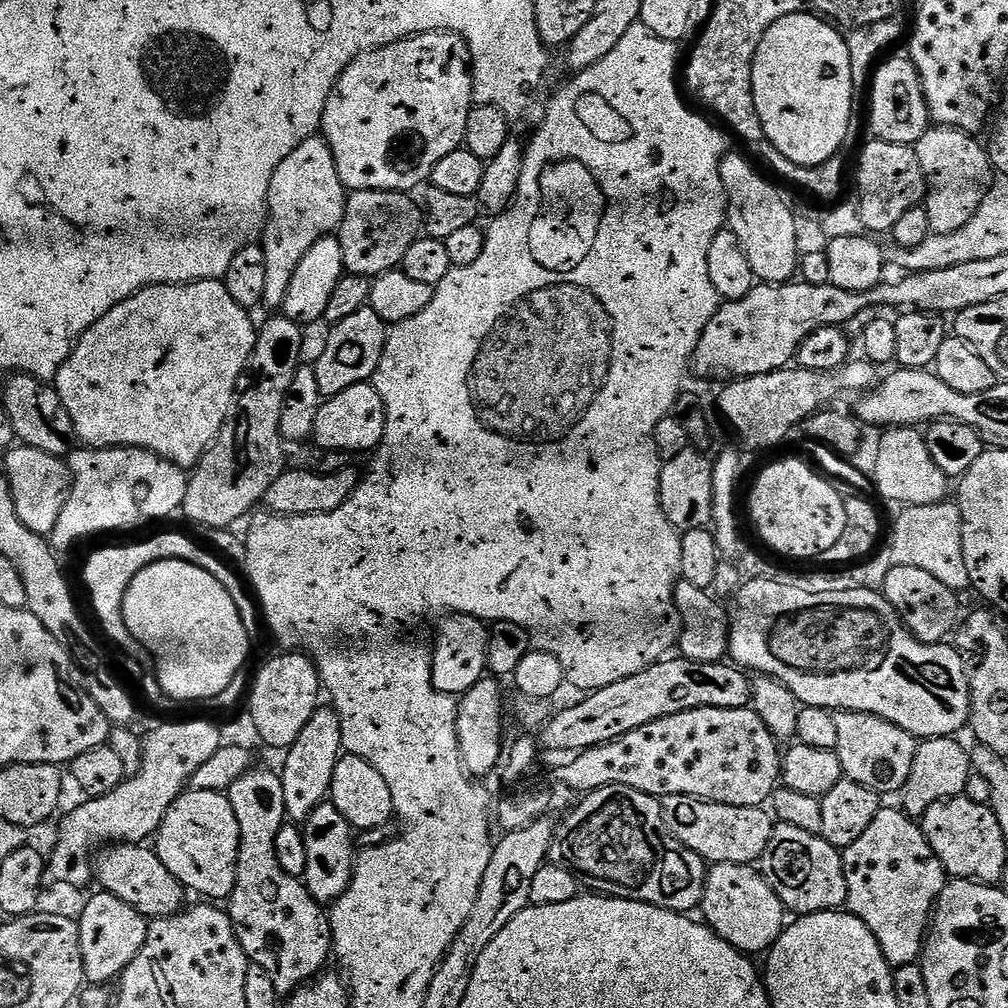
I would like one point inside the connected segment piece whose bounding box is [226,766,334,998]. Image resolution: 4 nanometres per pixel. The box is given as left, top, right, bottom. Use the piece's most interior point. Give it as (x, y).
(280, 926)

